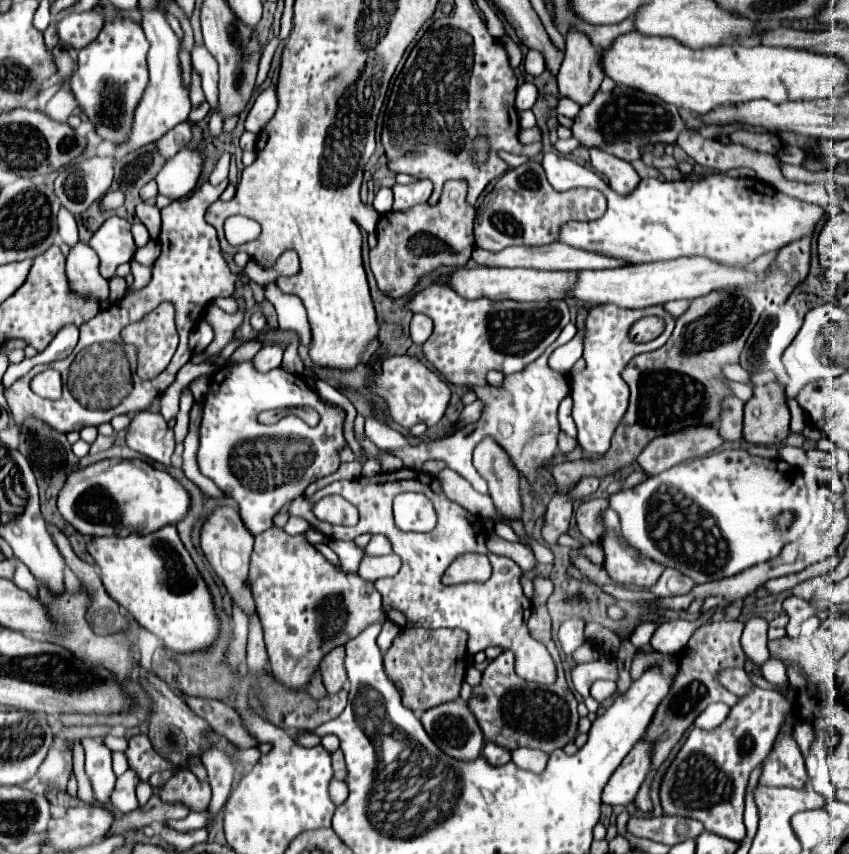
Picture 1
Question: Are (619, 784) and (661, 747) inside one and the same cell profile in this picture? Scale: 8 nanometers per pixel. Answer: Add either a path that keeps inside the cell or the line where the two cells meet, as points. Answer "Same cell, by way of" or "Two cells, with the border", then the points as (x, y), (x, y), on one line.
Two cells, with the border (633, 805), (633, 799), (636, 799), (642, 784), (649, 776), (650, 767), (653, 765), (650, 743), (643, 739)

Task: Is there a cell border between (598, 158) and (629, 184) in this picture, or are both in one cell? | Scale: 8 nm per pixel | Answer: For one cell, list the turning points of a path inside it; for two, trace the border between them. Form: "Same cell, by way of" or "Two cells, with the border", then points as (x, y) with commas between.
Same cell, by way of (630, 181)

